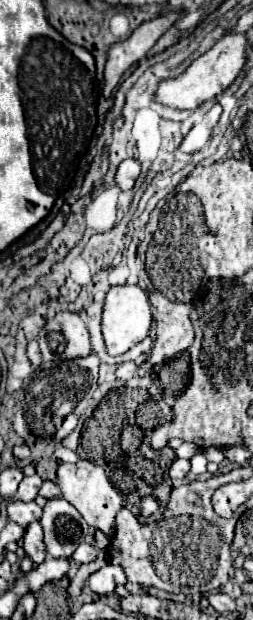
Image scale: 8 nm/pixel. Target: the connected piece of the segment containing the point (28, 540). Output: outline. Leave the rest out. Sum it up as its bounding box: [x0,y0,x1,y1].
[22,522,46,564]

